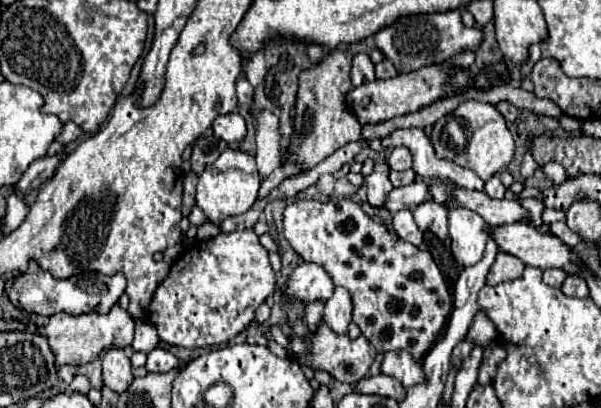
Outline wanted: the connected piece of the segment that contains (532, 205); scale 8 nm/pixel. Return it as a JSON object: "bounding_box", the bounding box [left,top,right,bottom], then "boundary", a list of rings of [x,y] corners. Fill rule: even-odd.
{"bounding_box":[519,199,543,223],"boundary":[[[519,199],[521,201],[521,205],[531,213],[531,223],[541,223],[541,211],[543,211],[543,201],[539,201],[539,199]]]}

